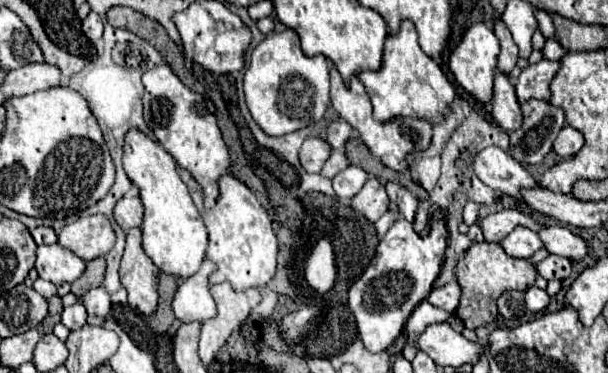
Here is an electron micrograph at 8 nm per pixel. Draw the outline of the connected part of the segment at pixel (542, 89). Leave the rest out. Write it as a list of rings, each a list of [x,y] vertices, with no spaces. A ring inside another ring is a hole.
[[[540,60],[538,64],[532,64],[524,68],[516,80],[516,96],[518,102],[524,104],[526,100],[546,100],[550,96],[550,80],[558,72],[560,62],[550,62],[550,60]]]

